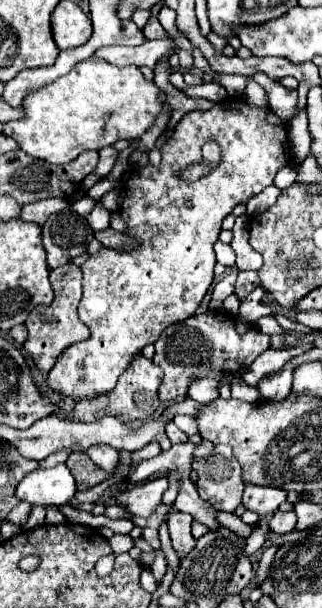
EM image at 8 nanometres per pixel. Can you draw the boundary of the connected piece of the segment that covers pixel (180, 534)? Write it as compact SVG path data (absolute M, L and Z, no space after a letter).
M171 512L167 518L171 544L179 558L185 558L195 548L195 538L191 536L191 522L193 518L183 512Z

